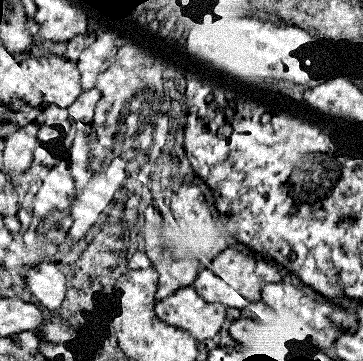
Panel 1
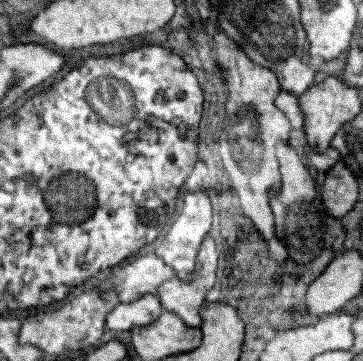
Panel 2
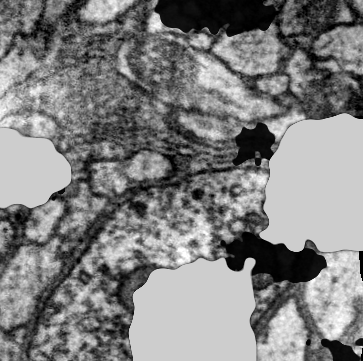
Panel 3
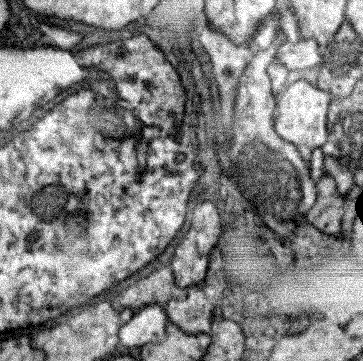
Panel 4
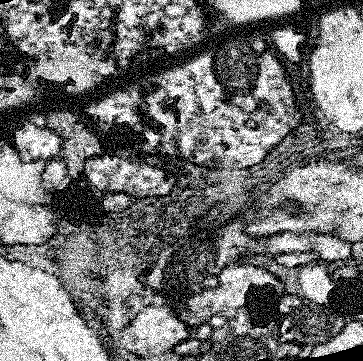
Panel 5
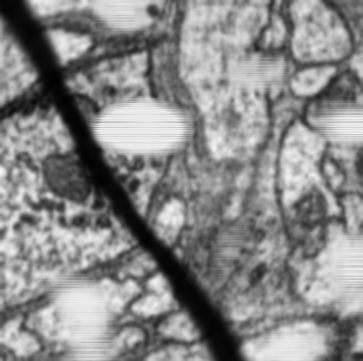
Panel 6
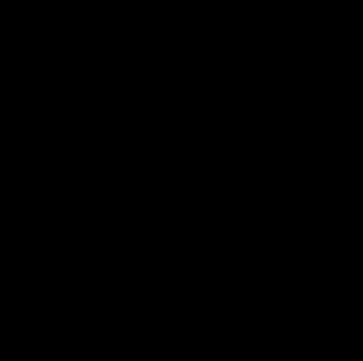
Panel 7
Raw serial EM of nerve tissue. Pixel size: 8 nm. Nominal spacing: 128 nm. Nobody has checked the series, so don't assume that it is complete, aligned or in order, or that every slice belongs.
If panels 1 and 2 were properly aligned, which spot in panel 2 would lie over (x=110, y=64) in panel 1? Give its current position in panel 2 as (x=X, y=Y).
(x=277, y=81)

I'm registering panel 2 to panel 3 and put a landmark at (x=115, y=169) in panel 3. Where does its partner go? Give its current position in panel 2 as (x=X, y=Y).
(x=187, y=247)

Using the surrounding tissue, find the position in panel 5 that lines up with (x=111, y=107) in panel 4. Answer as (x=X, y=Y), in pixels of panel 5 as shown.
(x=243, y=62)

